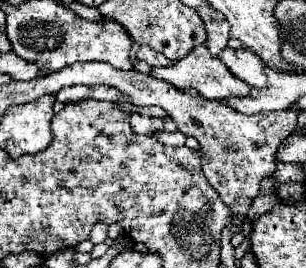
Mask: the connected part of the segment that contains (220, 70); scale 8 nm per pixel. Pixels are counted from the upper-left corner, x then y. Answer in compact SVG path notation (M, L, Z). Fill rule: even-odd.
M199 45L195 49L191 49L191 53L179 61L175 61L173 65L169 67L153 67L151 75L157 77L157 79L163 79L179 89L189 89L189 87L195 87L199 91L199 95L203 95L205 99L227 99L227 97L245 97L251 87L247 85L247 91L245 91L245 83L239 81L221 61L211 61L207 59L207 51L199 51ZM239 91L239 93L235 93Z

